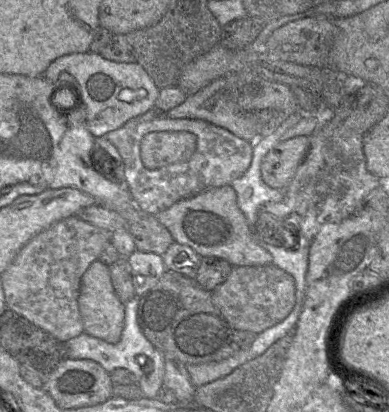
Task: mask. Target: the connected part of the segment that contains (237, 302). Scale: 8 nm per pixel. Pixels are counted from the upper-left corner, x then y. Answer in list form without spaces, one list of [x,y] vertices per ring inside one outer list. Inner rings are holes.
[[[272,264],[233,266],[227,279],[212,291],[212,301],[232,329],[258,334],[292,311],[296,303],[294,278]]]

